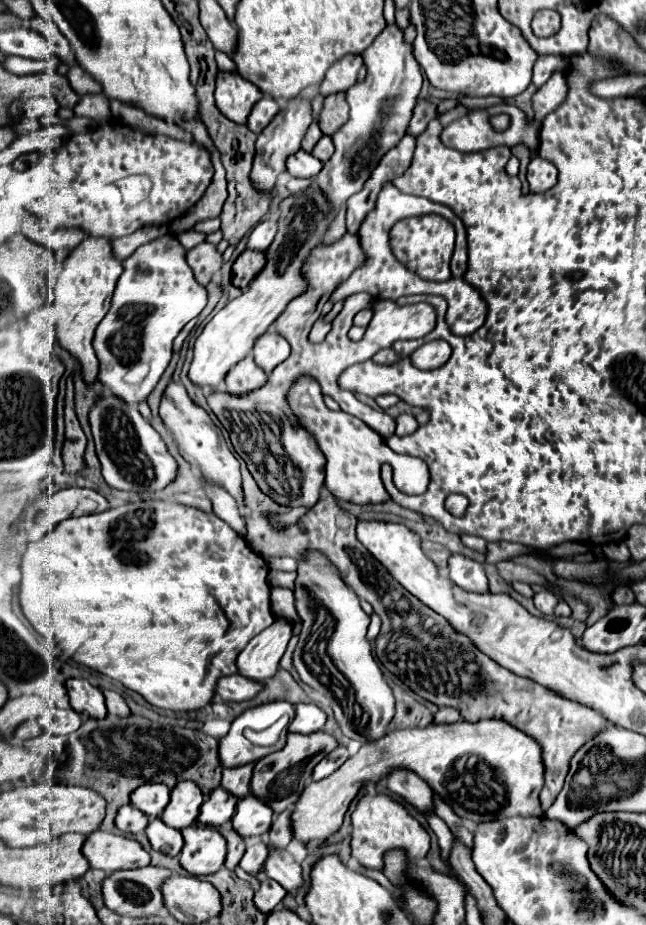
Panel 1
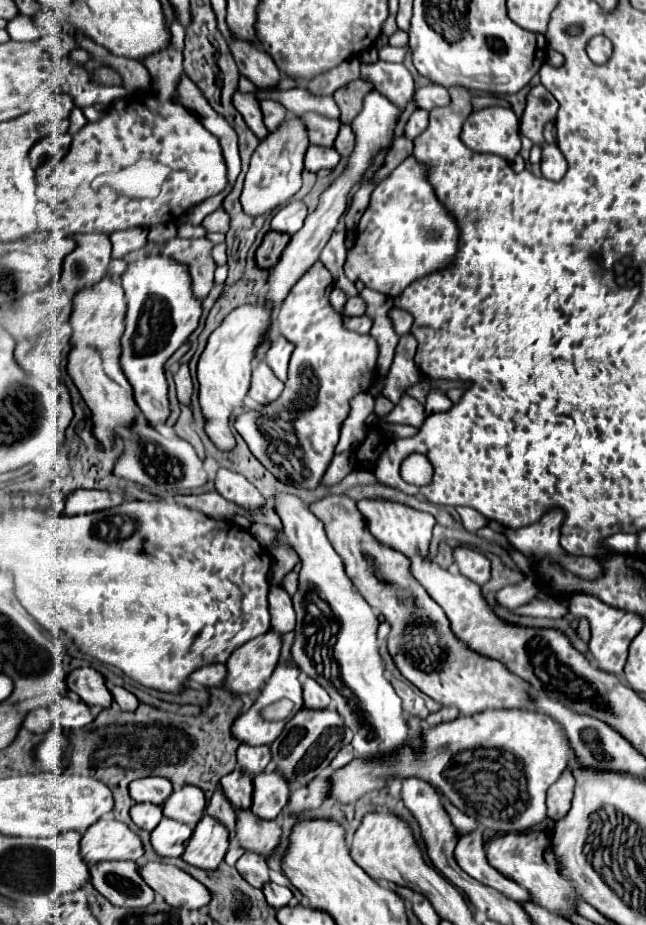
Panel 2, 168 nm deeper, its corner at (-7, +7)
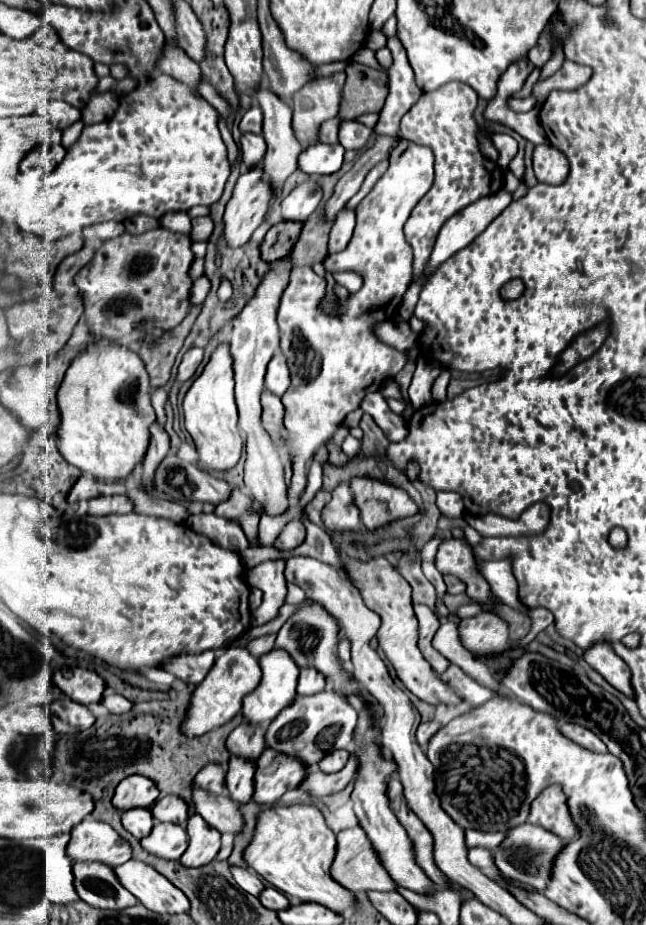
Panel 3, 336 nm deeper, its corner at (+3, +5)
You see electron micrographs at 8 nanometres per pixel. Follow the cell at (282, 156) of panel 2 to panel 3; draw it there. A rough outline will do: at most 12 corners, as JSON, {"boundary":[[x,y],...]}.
{"boundary":[[260,165],[236,181],[224,213],[230,247],[264,221],[274,187]]}

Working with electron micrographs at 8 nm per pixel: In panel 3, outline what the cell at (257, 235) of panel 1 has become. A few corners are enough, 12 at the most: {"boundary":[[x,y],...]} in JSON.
{"boundary":[[310,179],[282,199],[284,221],[304,221],[318,207],[322,189]]}

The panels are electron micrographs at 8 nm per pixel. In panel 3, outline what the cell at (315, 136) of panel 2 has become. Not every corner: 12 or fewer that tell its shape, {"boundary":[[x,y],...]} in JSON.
{"boundary":[[328,119],[318,129],[318,143],[338,143],[340,119]]}

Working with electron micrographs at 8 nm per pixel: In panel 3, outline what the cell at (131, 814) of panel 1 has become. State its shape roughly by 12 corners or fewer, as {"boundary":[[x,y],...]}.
{"boundary":[[148,809],[122,813],[122,825],[136,839],[150,833],[154,819]]}

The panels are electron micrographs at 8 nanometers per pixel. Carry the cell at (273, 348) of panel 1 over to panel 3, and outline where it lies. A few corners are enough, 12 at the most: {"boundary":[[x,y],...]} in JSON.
{"boundary":[[278,349],[266,369],[266,389],[288,389],[286,357]]}

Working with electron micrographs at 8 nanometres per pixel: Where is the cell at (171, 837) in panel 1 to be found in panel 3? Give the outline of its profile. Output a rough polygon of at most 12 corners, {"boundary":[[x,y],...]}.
{"boundary":[[154,823],[142,847],[160,859],[180,859],[186,831]]}

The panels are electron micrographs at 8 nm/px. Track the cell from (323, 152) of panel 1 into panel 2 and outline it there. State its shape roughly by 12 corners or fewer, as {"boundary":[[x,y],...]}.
{"boundary":[[342,125],[334,147],[342,159],[350,157],[354,149],[354,131],[350,125]]}

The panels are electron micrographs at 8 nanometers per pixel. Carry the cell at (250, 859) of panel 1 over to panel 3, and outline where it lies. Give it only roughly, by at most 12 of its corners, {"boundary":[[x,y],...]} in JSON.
{"boundary":[[230,867],[234,881],[248,893],[260,895],[262,879],[244,867]]}

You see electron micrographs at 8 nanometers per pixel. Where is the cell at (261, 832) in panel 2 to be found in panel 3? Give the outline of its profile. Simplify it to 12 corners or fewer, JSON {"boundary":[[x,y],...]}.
{"boundary":[[194,787],[196,813],[236,837],[244,817],[228,795]]}

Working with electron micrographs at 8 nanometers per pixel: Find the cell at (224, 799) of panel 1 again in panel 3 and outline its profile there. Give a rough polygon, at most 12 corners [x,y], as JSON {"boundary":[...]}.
{"boundary":[[230,757],[226,789],[244,805],[252,797],[254,763]]}

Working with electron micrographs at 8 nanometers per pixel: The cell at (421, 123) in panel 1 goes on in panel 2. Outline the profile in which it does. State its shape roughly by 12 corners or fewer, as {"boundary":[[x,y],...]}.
{"boundary":[[416,109],[404,125],[406,139],[416,139],[428,125],[428,111]]}

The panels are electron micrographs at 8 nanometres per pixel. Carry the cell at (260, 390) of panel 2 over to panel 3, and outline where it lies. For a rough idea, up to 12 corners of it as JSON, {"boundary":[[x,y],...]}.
{"boundary":[[264,389],[262,425],[270,435],[282,429],[280,397]]}

